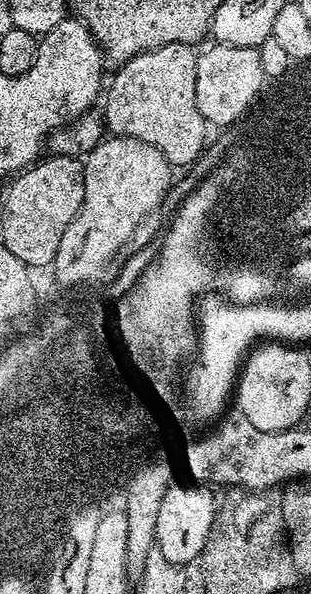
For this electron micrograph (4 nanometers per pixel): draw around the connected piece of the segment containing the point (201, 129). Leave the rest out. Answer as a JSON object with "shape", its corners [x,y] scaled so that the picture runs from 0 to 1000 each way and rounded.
{"shape":[[[550,72],[498,79],[492,86],[444,89],[428,99],[383,108],[373,128],[350,131],[341,152],[328,160],[328,205],[363,229],[389,234],[441,234],[469,237],[469,244],[495,244],[537,264],[556,283],[579,285],[617,274],[656,254],[656,239],[672,239],[675,209],[656,202],[637,184],[630,168],[630,108],[633,81],[611,72]]]}

